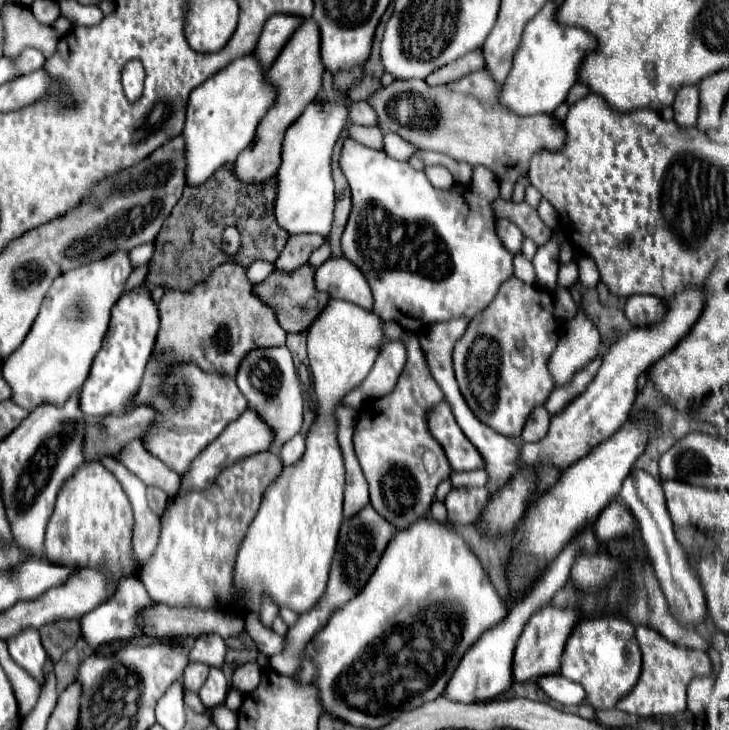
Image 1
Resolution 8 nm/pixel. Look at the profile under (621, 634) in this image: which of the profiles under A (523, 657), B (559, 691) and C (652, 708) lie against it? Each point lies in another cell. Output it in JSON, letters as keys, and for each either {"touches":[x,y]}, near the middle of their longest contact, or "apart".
{"A":{"touches":[565,644]},"B":{"touches":[577,683]},"C":{"touches":[641,666]}}

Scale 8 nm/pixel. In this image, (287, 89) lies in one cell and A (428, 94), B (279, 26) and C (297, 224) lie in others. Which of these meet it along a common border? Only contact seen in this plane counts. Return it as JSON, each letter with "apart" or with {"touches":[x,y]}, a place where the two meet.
{"A":"apart","B":{"touches":[283,46]},"C":{"touches":[287,128]}}

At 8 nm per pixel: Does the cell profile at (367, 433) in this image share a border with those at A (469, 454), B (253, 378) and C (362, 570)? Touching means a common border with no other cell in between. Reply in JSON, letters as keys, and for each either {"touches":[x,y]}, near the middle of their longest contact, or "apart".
{"A":{"touches":[437,439]},"B":"apart","C":{"touches":[382,516]}}

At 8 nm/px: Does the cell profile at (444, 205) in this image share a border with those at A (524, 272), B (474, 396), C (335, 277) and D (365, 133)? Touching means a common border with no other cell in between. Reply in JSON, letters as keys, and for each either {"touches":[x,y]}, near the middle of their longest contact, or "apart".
{"A":{"touches":[513,264]},"B":{"touches":[492,299]},"C":{"touches":[364,278]},"D":{"touches":[364,144]}}

